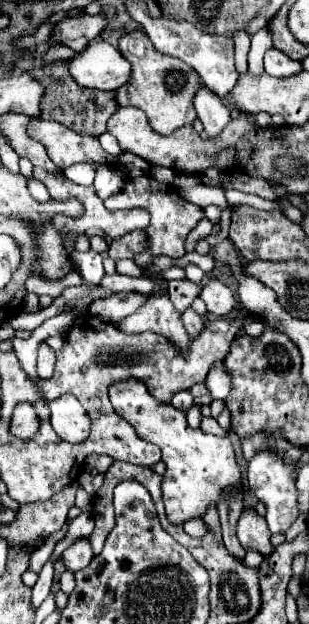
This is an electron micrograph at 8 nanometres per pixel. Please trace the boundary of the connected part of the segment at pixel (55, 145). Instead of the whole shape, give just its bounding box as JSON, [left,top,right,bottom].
[27,121,118,169]

